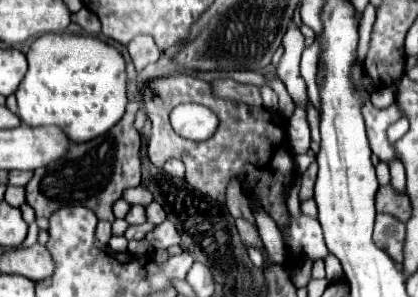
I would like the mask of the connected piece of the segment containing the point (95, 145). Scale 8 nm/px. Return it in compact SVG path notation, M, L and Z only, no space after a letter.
M141 95L139 99L129 101L121 121L115 127L111 127L105 135L101 135L99 139L71 145L71 161L69 157L63 157L57 163L51 163L35 171L33 179L25 185L25 191L27 191L27 203L35 209L35 221L41 229L47 229L49 215L57 211L57 207L69 203L69 195L73 205L91 207L97 219L111 223L115 221L111 211L113 201L117 201L125 189L137 187L141 183L141 157L139 157L141 135L133 127L135 113L139 109L141 109Z

